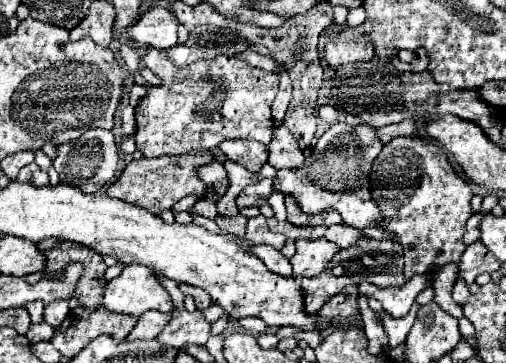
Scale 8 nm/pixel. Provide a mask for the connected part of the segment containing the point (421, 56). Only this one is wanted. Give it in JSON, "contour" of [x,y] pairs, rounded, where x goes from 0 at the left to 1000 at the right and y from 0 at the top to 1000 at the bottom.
{"contour":[[[826,132],[826,138],[822,138],[822,154],[818,154],[818,165],[814,165],[810,176],[794,176],[787,160],[779,160],[779,171],[775,171],[775,176],[779,176],[791,198],[832,198],[844,190],[846,171],[850,171],[846,143],[842,143],[838,132]]]}

